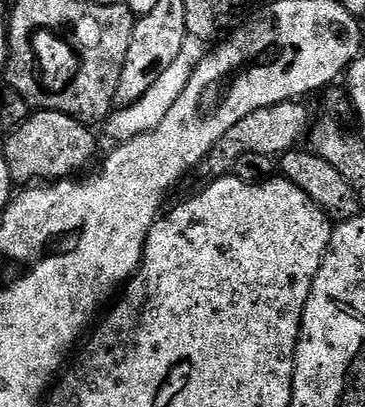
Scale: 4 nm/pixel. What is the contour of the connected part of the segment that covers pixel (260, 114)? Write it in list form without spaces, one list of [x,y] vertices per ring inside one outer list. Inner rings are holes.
[[[286,100],[283,104],[264,106],[248,114],[248,118],[240,118],[240,122],[236,122],[236,126],[232,126],[232,130],[228,130],[228,134],[224,134],[224,138],[220,138],[220,142],[216,142],[216,146],[212,146],[210,153],[202,159],[202,163],[196,169],[197,175],[202,175],[203,181],[206,182],[217,180],[219,176],[227,175],[233,169],[230,167],[245,156],[278,158],[284,152],[297,149],[298,139],[301,136],[303,139],[307,135],[312,124],[310,112],[302,104],[305,103],[298,100]]]

